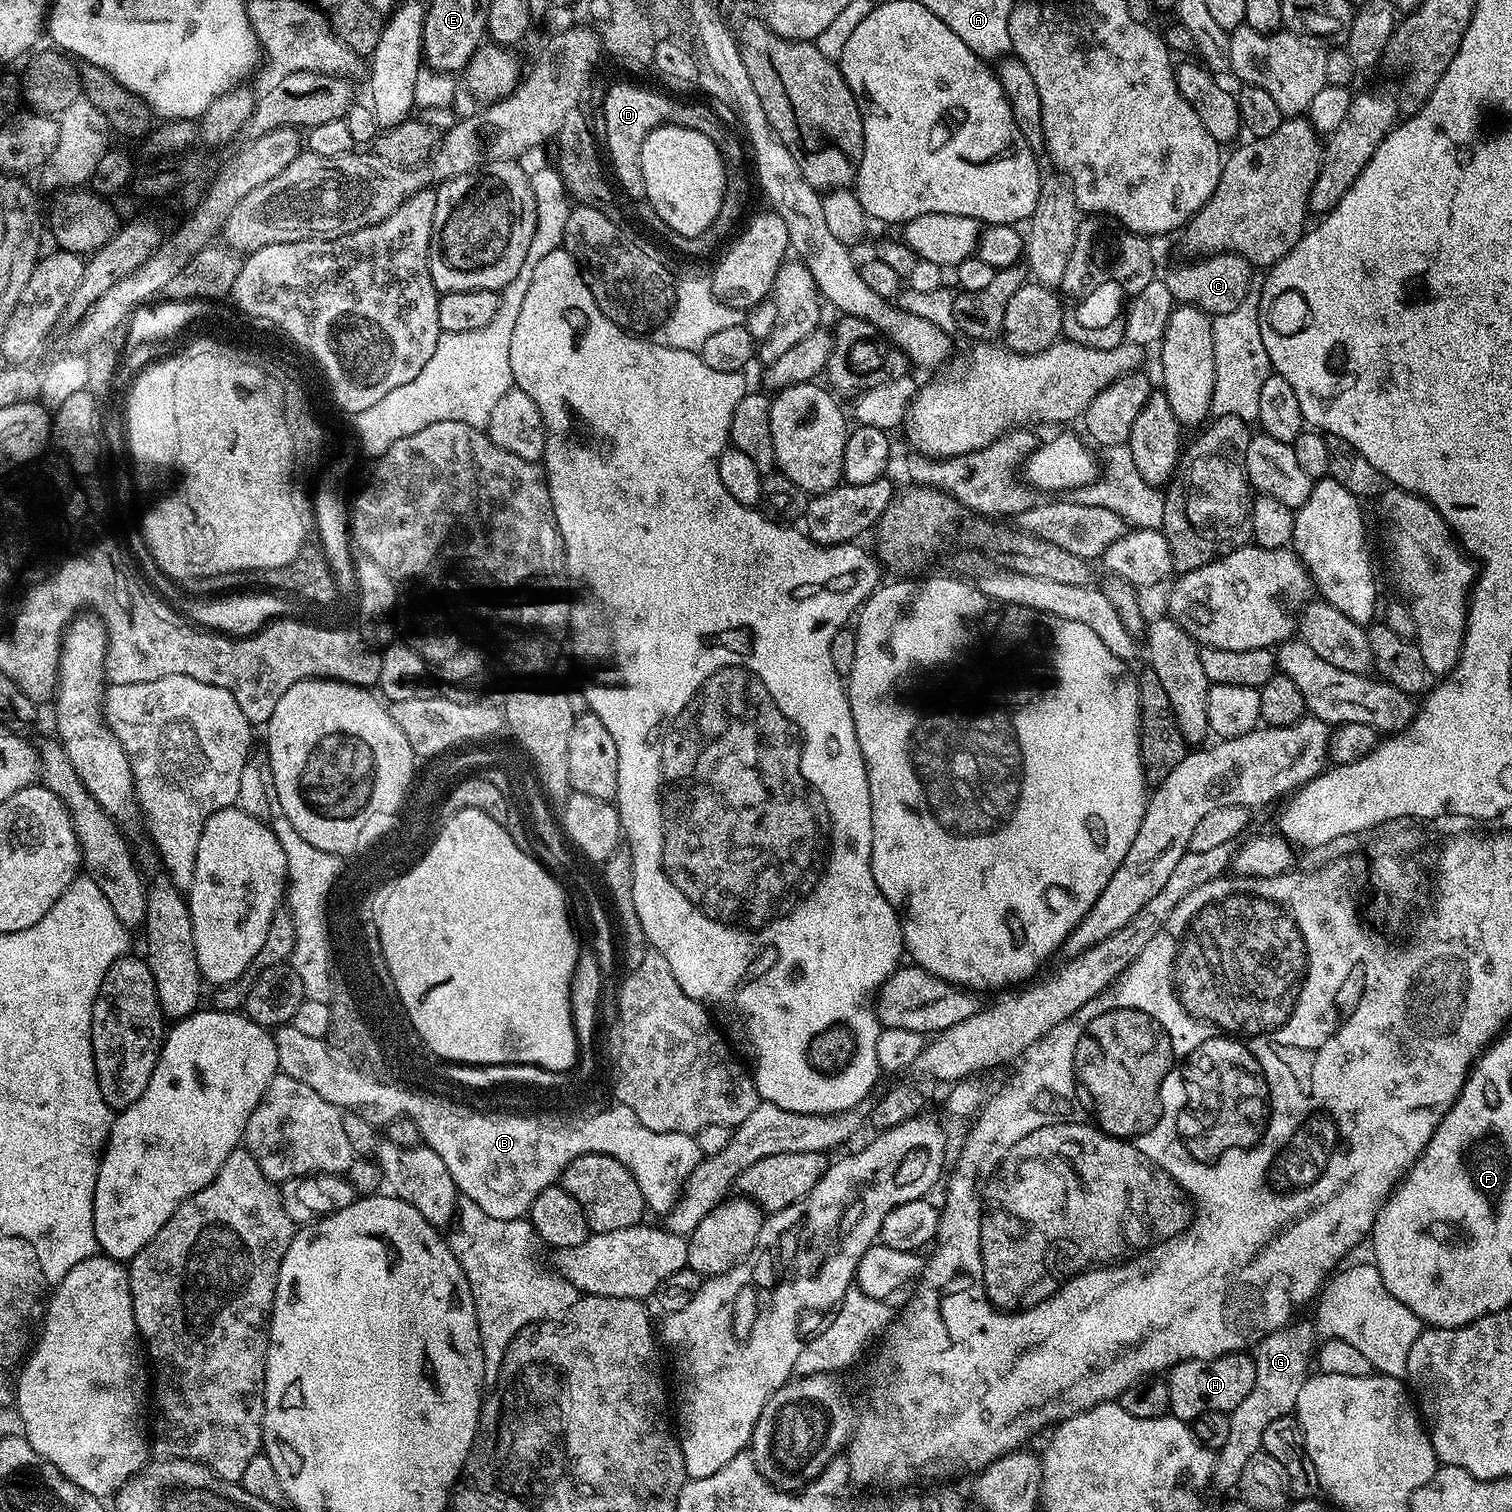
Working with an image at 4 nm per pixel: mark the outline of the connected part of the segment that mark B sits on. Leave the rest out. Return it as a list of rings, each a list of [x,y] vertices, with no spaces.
[[[366,1080],[366,1090],[320,1090],[320,1098],[326,1098],[326,1102],[335,1105],[336,1108],[345,1111],[359,1110],[364,1112],[369,1120],[381,1121],[394,1120],[406,1116],[418,1126],[421,1141],[442,1162],[446,1162],[446,1167],[450,1168],[456,1180],[459,1180],[456,1191],[461,1197],[470,1202],[474,1202],[490,1218],[506,1218],[507,1220],[519,1220],[527,1217],[532,1211],[534,1198],[542,1190],[553,1187],[561,1179],[562,1173],[570,1162],[579,1156],[585,1156],[588,1148],[594,1150],[594,1154],[603,1154],[622,1162],[630,1174],[634,1174],[634,1182],[638,1182],[638,1190],[642,1190],[642,1198],[647,1211],[661,1212],[667,1214],[672,1211],[682,1189],[688,1182],[688,1176],[696,1169],[702,1159],[699,1142],[695,1135],[687,1132],[659,1132],[650,1130],[642,1126],[642,1122],[630,1110],[630,1106],[619,1102],[613,1103],[613,1108],[608,1108],[605,1112],[597,1111],[588,1124],[588,1138],[582,1136],[566,1136],[564,1132],[548,1132],[546,1128],[534,1128],[536,1124],[520,1124],[518,1120],[493,1119],[491,1117],[471,1117],[469,1113],[458,1112],[446,1108],[436,1100],[420,1100],[420,1096],[408,1096],[408,1092],[396,1092],[396,1088],[380,1088],[380,1084],[372,1084],[372,1080]]]

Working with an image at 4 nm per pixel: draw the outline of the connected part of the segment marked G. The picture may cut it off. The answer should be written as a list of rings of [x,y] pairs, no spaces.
[[[1293,1323],[1281,1331],[1270,1333],[1254,1349],[1256,1362],[1254,1390],[1250,1390],[1250,1394],[1246,1394],[1246,1398],[1242,1398],[1242,1402],[1238,1402],[1238,1406],[1230,1414],[1230,1434],[1226,1437],[1226,1446],[1219,1448],[1214,1456],[1211,1483],[1213,1489],[1217,1488],[1220,1492],[1228,1492],[1232,1488],[1233,1491],[1240,1483],[1242,1466],[1246,1466],[1246,1462],[1250,1462],[1250,1458],[1254,1458],[1254,1454],[1261,1451],[1262,1430],[1266,1430],[1266,1426],[1270,1426],[1270,1422],[1274,1422],[1274,1418],[1291,1416],[1296,1411],[1298,1390],[1302,1390],[1305,1380],[1310,1375],[1308,1364],[1310,1368],[1310,1361],[1314,1356],[1314,1343],[1312,1344],[1312,1340],[1314,1341],[1314,1328],[1311,1323],[1295,1324]]]

